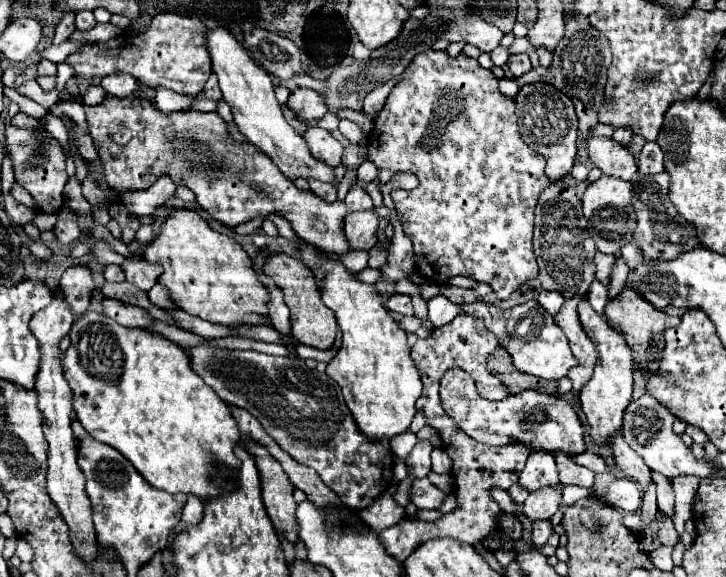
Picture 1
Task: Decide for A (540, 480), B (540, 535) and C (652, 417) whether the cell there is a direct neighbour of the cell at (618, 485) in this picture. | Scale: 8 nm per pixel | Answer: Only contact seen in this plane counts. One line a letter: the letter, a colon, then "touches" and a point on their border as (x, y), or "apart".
A: apart
B: apart
C: apart

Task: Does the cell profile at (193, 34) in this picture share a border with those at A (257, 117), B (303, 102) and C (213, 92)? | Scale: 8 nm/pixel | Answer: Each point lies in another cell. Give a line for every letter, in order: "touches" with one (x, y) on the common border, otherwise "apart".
A: touches (206, 49)
B: apart
C: touches (205, 84)

